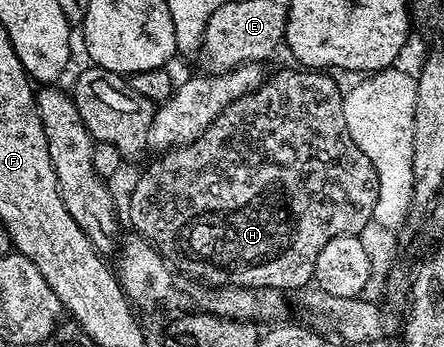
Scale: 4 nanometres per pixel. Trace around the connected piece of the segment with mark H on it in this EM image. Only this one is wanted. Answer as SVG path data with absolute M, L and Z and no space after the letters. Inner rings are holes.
M296 69L297 71L277 71L268 76L265 82L259 85L259 89L255 89L251 93L247 93L243 97L239 97L239 101L235 101L231 105L227 105L227 109L223 109L223 113L219 113L219 117L215 117L215 121L211 121L211 125L201 134L194 143L187 143L184 147L169 149L164 152L165 155L158 163L153 163L141 176L137 179L137 184L133 187L133 192L129 195L129 223L134 227L136 234L140 238L148 239L149 243L157 251L161 252L164 259L168 259L170 267L174 272L180 273L194 281L200 281L202 284L211 287L252 287L254 289L272 289L274 292L282 293L281 291L300 292L302 289L308 288L313 283L313 274L315 273L315 261L319 257L319 252L323 250L323 245L327 245L327 241L331 241L340 235L361 235L364 232L365 226L370 226L373 223L373 210L375 209L375 201L379 197L379 177L375 173L375 165L371 165L371 161L363 153L363 149L359 149L359 145L351 145L351 133L345 131L345 118L343 117L343 87L340 87L335 80L332 79L332 74L326 73L321 69ZM335 143L345 147L345 151L341 151L339 161L335 161L333 157L337 155L333 151L331 155L331 145L335 149Z

